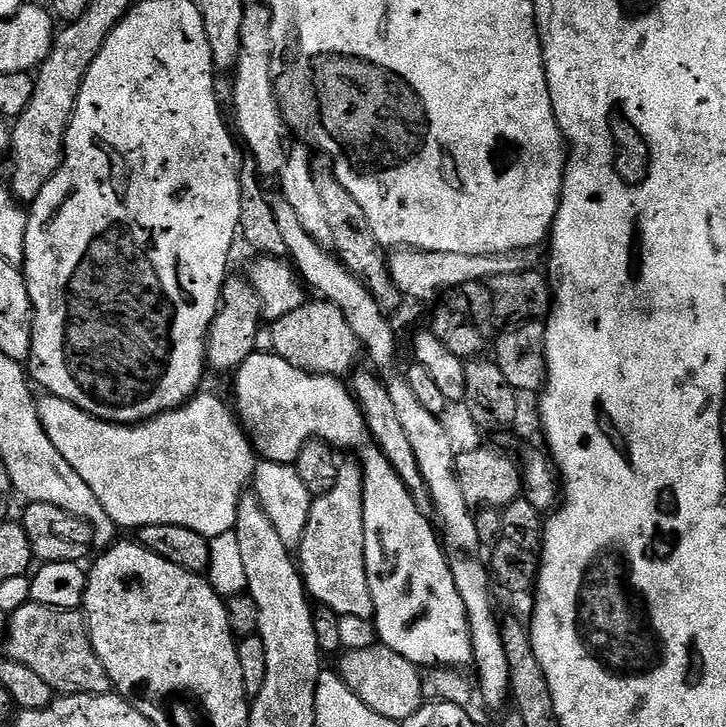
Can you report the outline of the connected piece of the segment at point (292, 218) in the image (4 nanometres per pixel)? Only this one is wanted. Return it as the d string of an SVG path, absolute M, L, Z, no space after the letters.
M283 198L273 199L272 209L274 218L278 221L278 231L282 233L282 238L286 242L288 256L299 272L301 280L313 293L319 294L334 306L338 306L338 310L342 310L346 322L350 322L350 328L360 339L366 356L372 359L371 367L380 374L390 371L396 364L396 332L388 321L391 320L389 313L380 307L368 287L345 264L340 263L325 245L310 238L310 234L306 234L306 229L302 226L298 214L290 206L290 202Z

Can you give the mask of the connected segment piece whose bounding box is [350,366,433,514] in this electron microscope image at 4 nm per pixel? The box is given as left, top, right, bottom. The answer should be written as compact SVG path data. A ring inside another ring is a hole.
M360 366L351 373L350 391L364 412L364 421L368 427L369 437L374 441L376 447L382 450L382 454L390 462L390 466L394 466L398 478L402 478L402 482L406 482L420 511L425 514L431 513L433 506L428 487L422 478L422 470L418 470L418 458L414 454L410 438L406 435L406 429L402 427L401 420L398 419L398 410L394 410L394 402L390 402L387 383L371 367Z

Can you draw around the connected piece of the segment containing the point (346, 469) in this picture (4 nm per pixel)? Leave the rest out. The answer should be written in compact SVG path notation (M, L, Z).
M344 462L339 465L337 472L337 482L331 487L330 492L313 499L310 522L306 522L306 534L298 549L298 567L301 576L304 577L308 595L317 605L329 608L339 617L353 616L372 620L376 611L374 598L370 594L370 582L366 578L364 561L364 470L359 463Z

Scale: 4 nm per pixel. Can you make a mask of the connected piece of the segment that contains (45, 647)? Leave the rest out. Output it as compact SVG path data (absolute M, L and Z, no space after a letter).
M29 603L22 606L22 610L11 613L8 622L7 659L22 662L22 666L30 666L46 686L52 688L53 693L60 696L107 696L110 692L110 681L98 654L94 654L94 646L88 637L88 626L84 622L83 615L79 611L70 608L55 608L54 606L42 606Z

